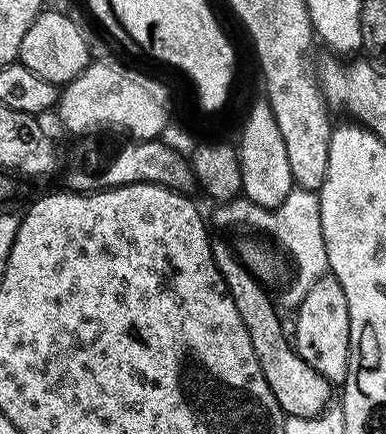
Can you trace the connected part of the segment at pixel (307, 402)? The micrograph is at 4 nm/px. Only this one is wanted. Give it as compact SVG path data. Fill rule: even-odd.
M216 237L211 244L213 264L217 264L217 272L225 280L225 288L229 288L229 296L233 296L233 304L237 304L237 312L241 312L241 324L245 324L245 332L249 332L249 340L253 343L253 352L257 352L257 364L261 364L261 372L265 376L265 384L269 384L269 392L273 392L273 400L281 407L287 418L312 418L332 405L331 390L333 383L325 380L321 372L317 372L295 353L295 347L283 335L283 326L275 315L275 306L267 295L268 287L254 278L240 260L234 245L230 246L223 238Z

